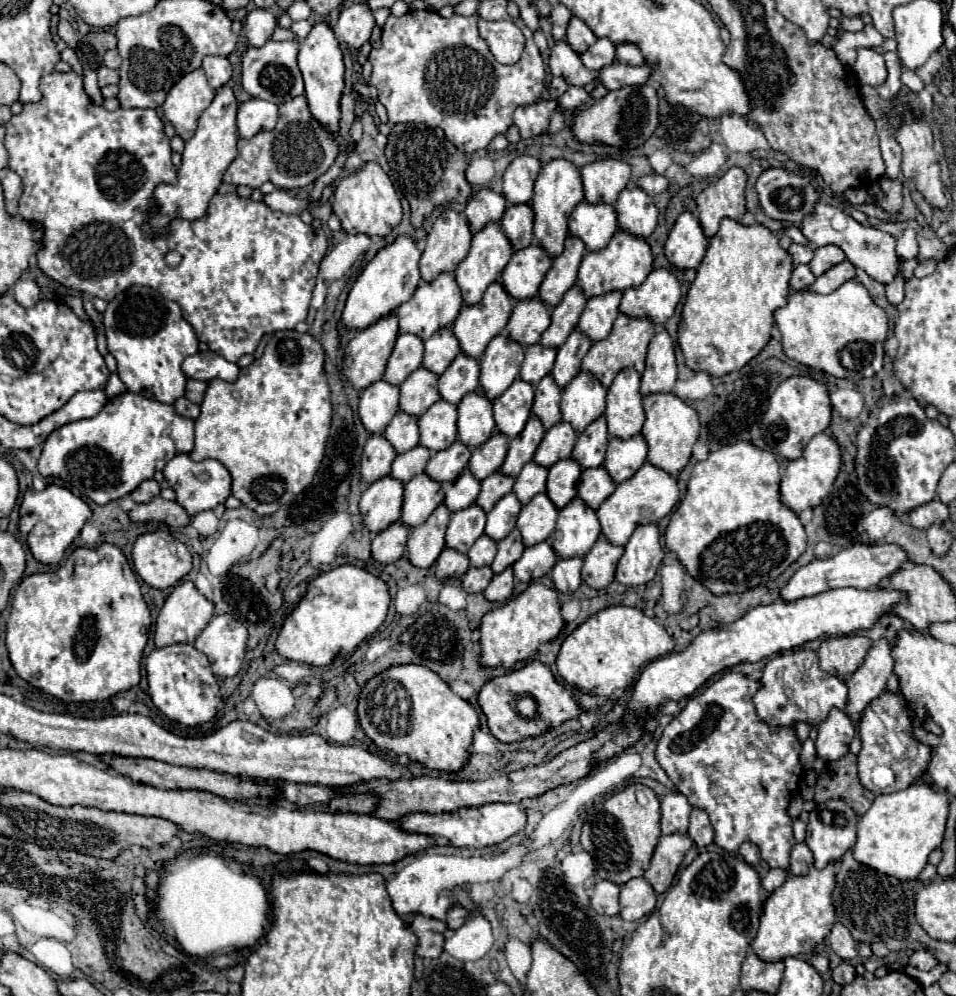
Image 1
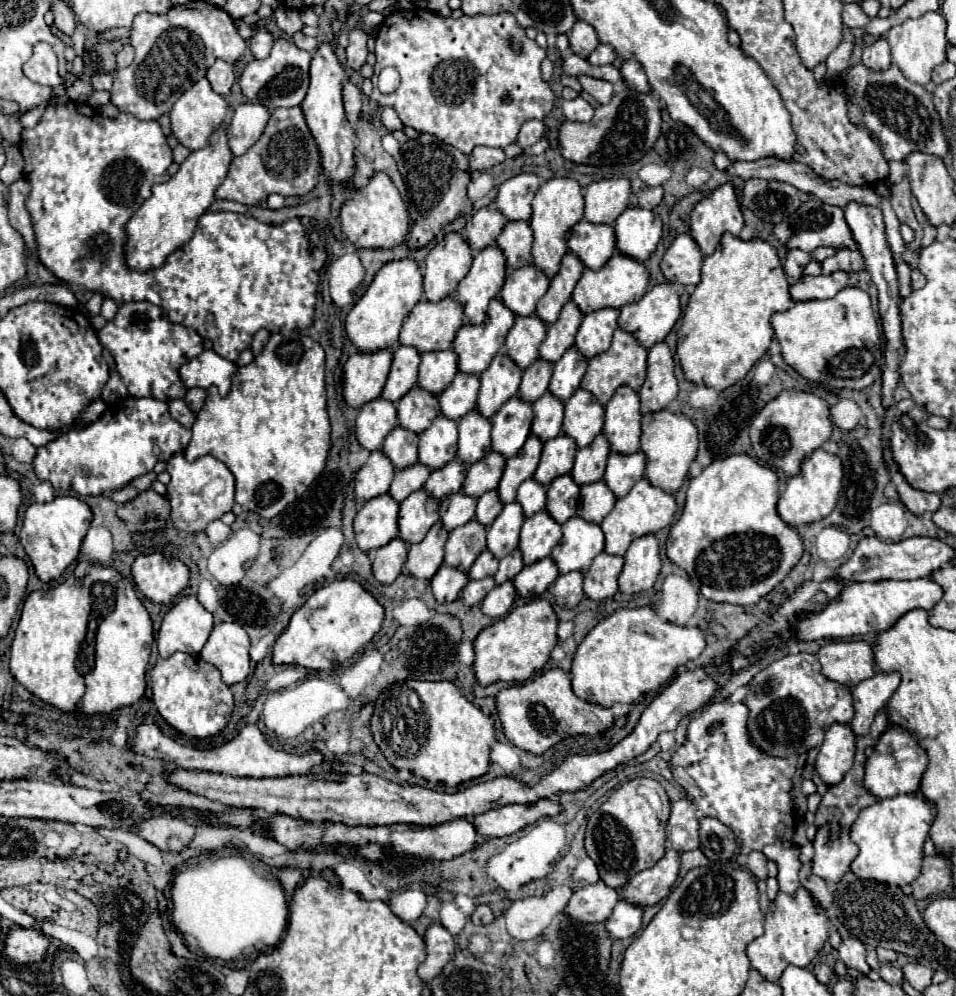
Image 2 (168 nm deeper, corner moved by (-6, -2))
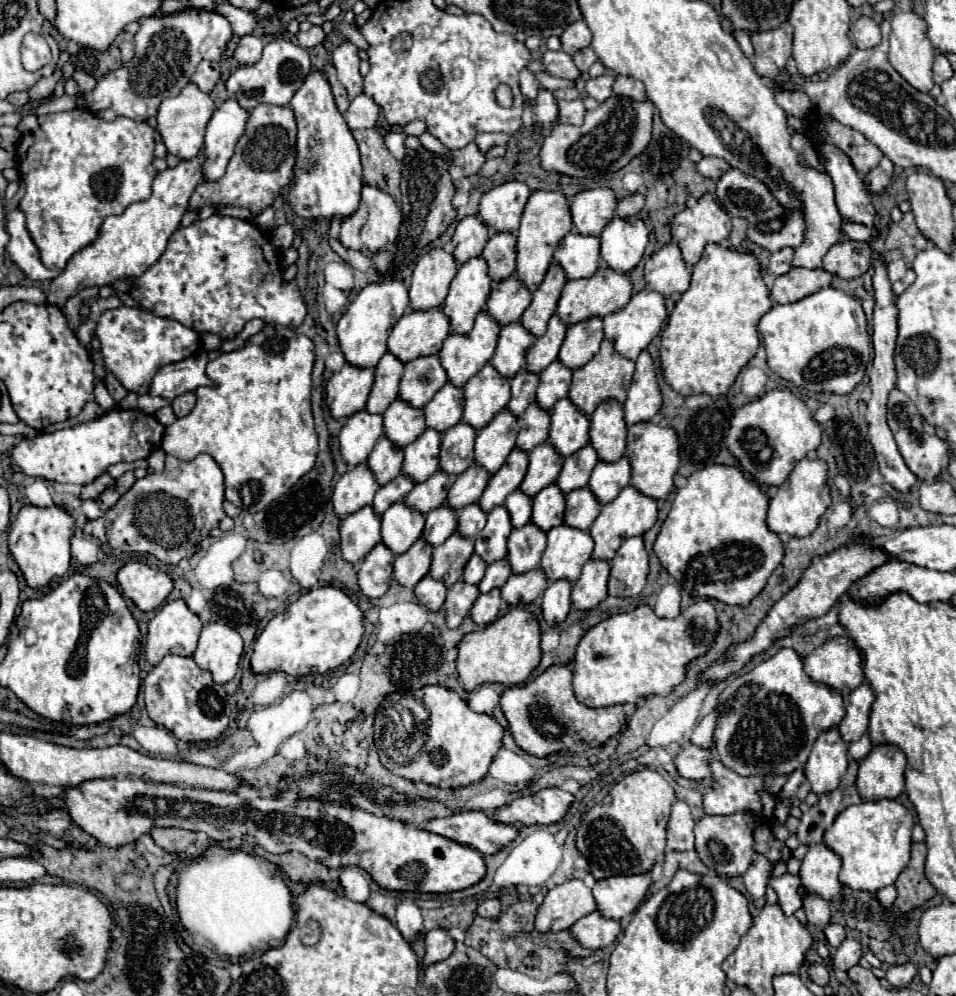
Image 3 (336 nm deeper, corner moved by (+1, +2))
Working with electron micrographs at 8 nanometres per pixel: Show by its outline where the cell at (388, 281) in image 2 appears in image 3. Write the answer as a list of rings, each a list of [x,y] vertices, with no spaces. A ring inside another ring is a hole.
[[[388,279],[388,281],[378,281],[370,283],[364,287],[358,297],[348,305],[344,315],[340,317],[336,331],[338,331],[338,341],[340,349],[352,365],[362,365],[362,367],[374,367],[380,357],[388,351],[386,339],[396,325],[396,321],[406,313],[410,305],[408,299],[408,287],[400,279]]]

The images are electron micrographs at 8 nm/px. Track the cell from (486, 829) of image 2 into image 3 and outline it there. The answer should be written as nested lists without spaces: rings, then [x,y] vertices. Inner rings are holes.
[[[550,787],[496,809],[492,813],[492,819],[504,825],[550,825],[566,815],[572,799],[574,797],[570,793],[558,787]]]

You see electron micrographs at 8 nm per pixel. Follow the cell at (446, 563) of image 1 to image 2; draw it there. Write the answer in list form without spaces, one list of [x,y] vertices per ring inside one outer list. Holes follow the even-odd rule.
[[[441,565],[435,577],[431,579],[431,589],[437,599],[437,603],[451,603],[459,597],[461,589],[467,585],[467,575],[459,569],[451,569],[447,565]]]

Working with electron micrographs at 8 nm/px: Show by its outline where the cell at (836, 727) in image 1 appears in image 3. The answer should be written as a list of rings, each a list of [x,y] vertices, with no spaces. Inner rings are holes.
[[[836,727],[818,735],[812,753],[806,761],[804,775],[814,793],[822,795],[838,787],[848,767],[848,743],[842,739]]]

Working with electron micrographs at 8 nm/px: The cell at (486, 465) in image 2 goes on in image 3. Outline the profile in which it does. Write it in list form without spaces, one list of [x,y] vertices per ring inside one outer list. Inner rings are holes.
[[[470,465],[464,473],[456,475],[454,485],[448,493],[448,505],[454,509],[462,509],[470,503],[476,503],[490,479],[490,473],[480,465]]]

